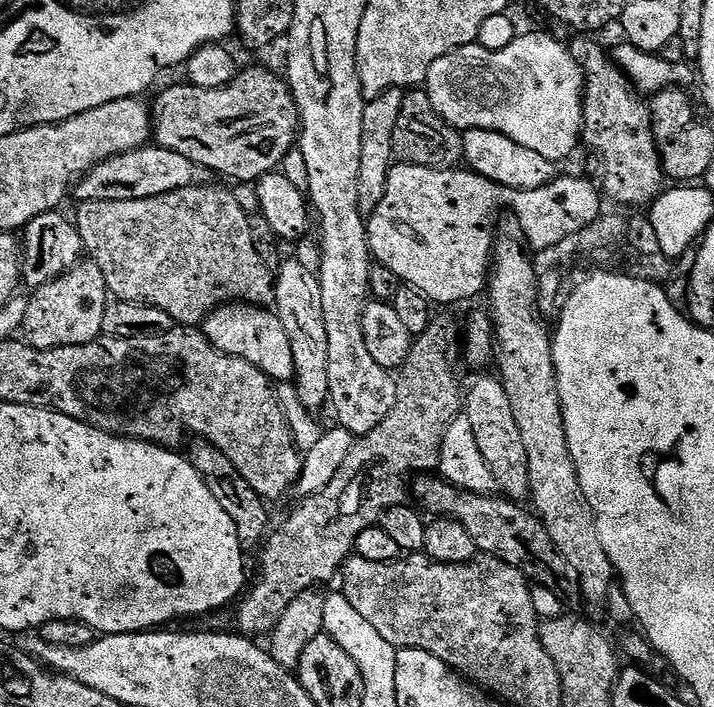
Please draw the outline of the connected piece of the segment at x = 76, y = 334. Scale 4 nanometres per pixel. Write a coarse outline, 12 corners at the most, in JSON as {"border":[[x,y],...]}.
{"border":[[81,262],[28,300],[23,343],[99,340],[110,293]]}

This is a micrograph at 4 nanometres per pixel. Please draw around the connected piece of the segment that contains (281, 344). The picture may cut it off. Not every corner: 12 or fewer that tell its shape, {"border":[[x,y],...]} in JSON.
{"border":[[223,304],[204,319],[222,354],[276,382],[295,375],[275,311]]}

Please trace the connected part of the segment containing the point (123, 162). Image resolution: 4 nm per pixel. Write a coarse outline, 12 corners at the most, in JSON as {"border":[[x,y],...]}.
{"border":[[159,146],[98,162],[77,201],[154,198],[209,183],[201,164]]}

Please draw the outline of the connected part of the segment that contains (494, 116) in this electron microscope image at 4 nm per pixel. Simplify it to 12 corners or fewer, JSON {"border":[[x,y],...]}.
{"border":[[544,32],[456,48],[426,91],[457,130],[561,162],[584,72]]}

